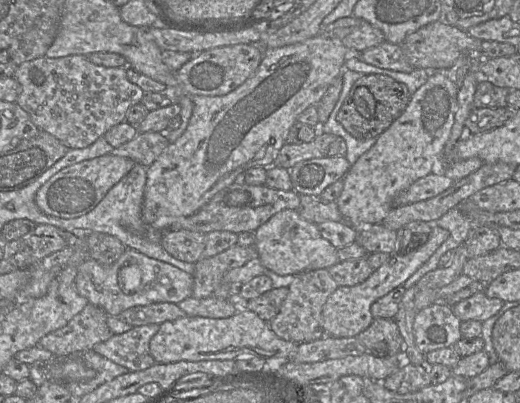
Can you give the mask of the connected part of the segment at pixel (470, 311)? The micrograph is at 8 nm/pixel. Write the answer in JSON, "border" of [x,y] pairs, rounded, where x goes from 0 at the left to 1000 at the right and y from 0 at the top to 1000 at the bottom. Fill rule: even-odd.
{"border":[[[933,722],[915,727],[869,759],[873,779],[887,794],[915,794],[931,799],[950,784],[967,759],[969,747],[940,739]]]}

